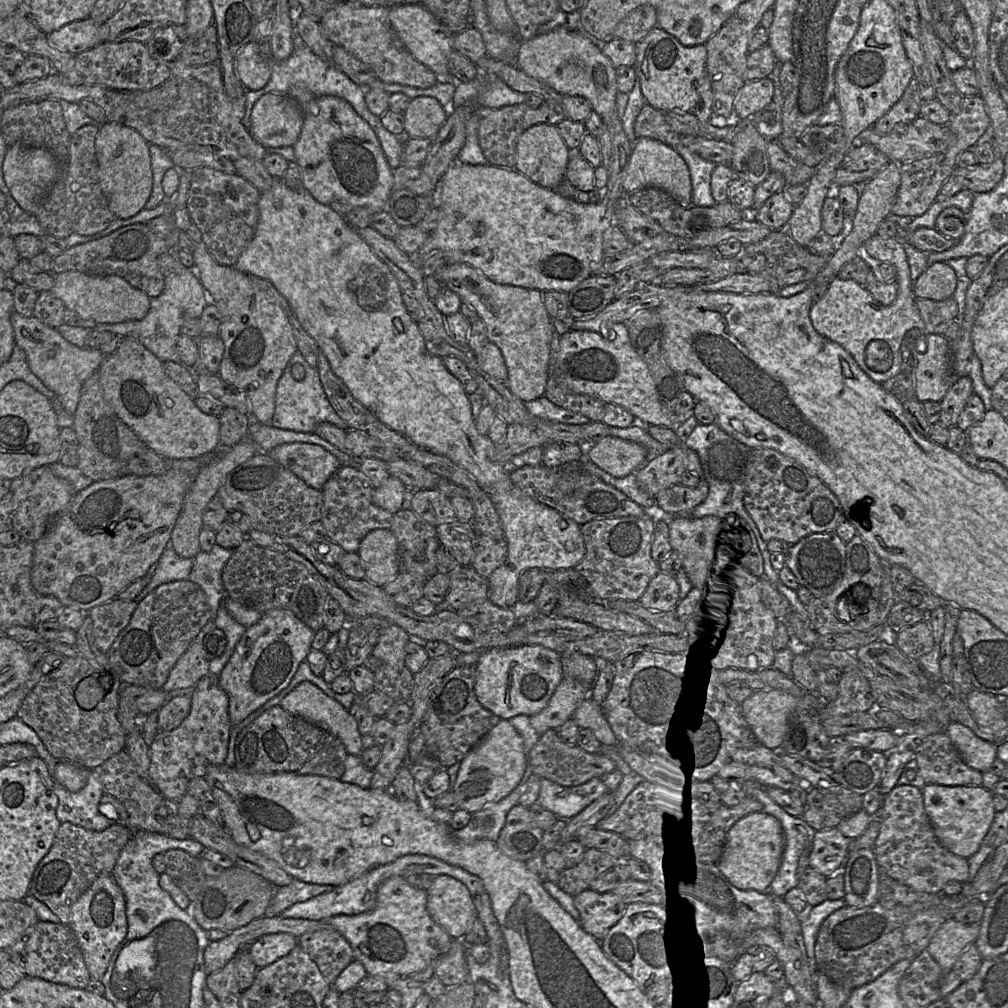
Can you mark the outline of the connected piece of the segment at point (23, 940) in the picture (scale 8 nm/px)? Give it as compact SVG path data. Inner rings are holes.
M38 920L7 951L25 976L78 989L85 989L90 981L78 941L68 925Z

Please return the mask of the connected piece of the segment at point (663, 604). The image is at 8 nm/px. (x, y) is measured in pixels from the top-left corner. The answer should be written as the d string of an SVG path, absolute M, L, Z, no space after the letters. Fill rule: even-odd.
M660 571L649 582L639 603L650 611L669 611L679 603L679 585L674 576Z

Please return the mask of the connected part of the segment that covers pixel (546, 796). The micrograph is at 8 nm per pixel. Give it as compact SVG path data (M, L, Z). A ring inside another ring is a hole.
M541 778L536 803L554 813L558 819L570 819L606 792L607 788L600 778L592 778L586 783L572 787L564 787Z

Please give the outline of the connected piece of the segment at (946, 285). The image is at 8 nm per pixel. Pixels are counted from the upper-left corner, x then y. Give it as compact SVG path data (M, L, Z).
M935 262L913 283L913 292L919 299L943 301L951 298L956 289L954 270L945 262Z

